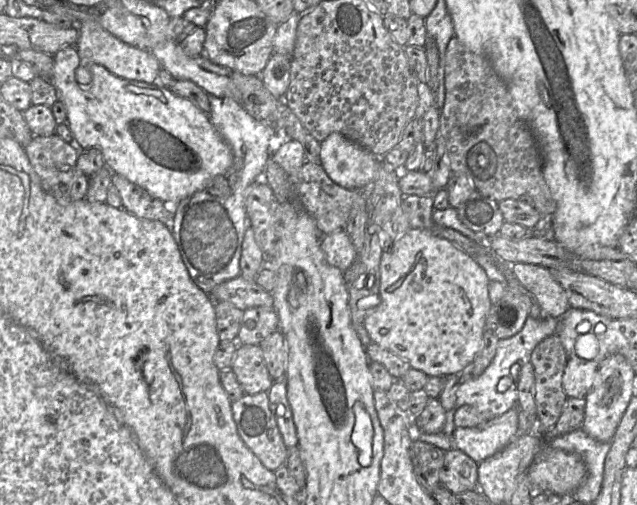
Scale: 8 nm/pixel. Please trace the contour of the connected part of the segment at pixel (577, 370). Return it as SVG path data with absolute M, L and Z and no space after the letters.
M580 356L570 357L562 379L562 387L568 398L584 398L592 389L599 363Z

